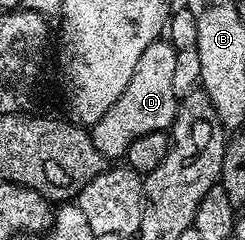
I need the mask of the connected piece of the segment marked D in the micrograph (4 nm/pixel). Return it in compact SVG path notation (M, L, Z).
M167 39L155 40L138 58L138 66L134 66L134 74L130 77L130 86L122 90L122 98L98 118L96 124L91 125L94 146L105 158L112 156L127 157L130 142L142 138L142 134L168 132L176 117L178 97L174 94L174 58L177 48Z

